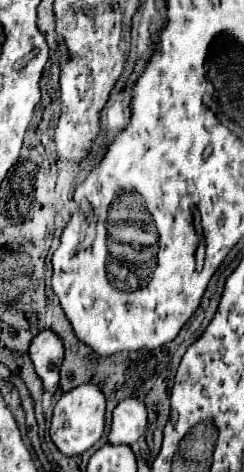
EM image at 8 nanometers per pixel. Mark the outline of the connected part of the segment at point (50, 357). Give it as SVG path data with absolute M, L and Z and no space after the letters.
M44 330L32 340L30 360L32 360L34 372L42 380L44 392L50 392L50 394L56 392L56 388L58 388L58 366L60 366L62 358L64 358L64 348L62 348L60 338L54 332Z

